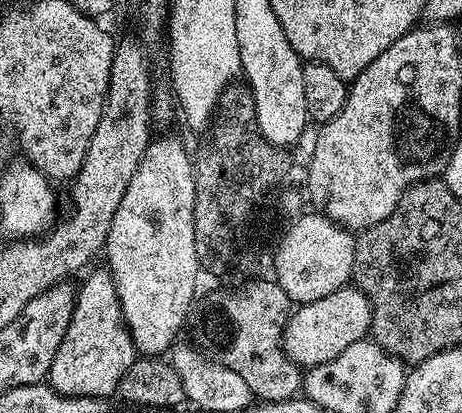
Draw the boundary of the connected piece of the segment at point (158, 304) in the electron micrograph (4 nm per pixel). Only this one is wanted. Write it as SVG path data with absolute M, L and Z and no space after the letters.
M159 137L148 142L146 155L142 155L142 163L138 163L138 171L134 171L134 179L130 179L130 187L126 187L126 195L122 195L122 203L114 213L114 223L110 223L103 248L108 253L106 265L118 291L124 325L137 350L144 355L164 355L177 344L176 336L188 312L189 317L193 312L196 276L202 273L194 239L194 161L178 138Z

